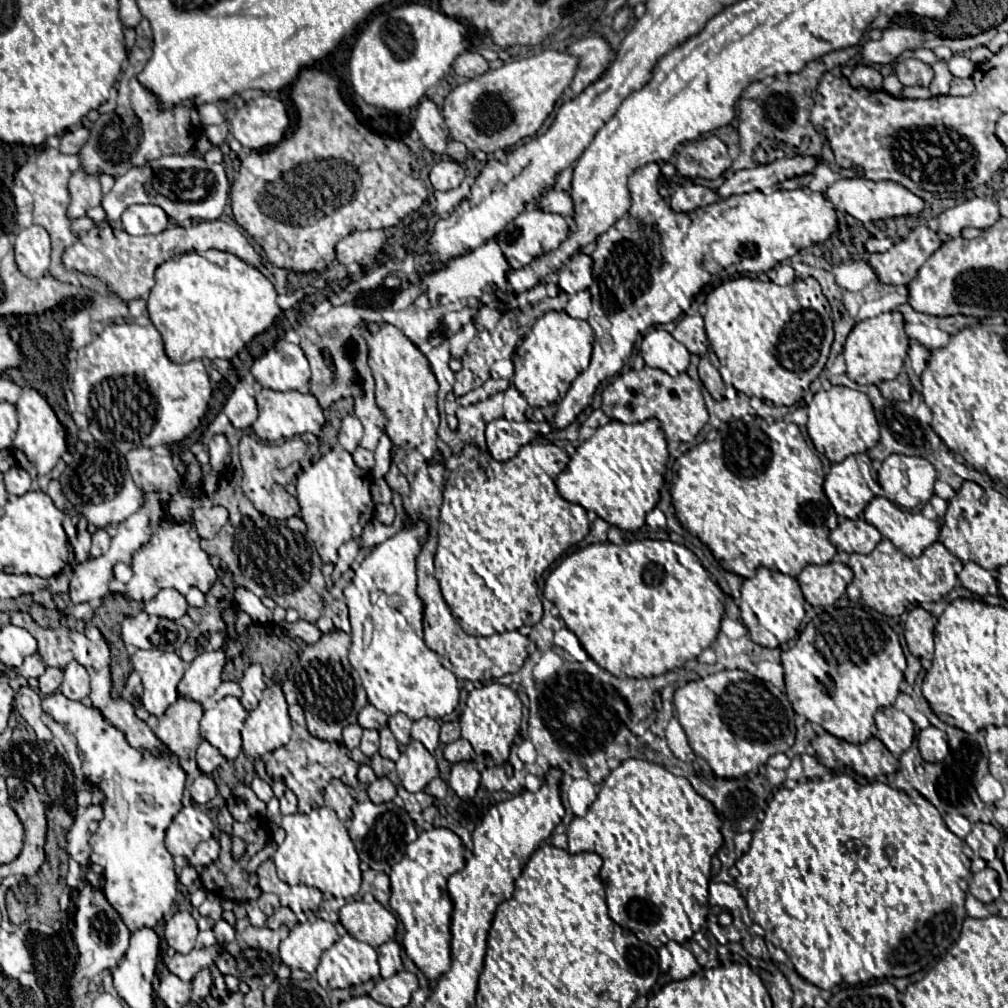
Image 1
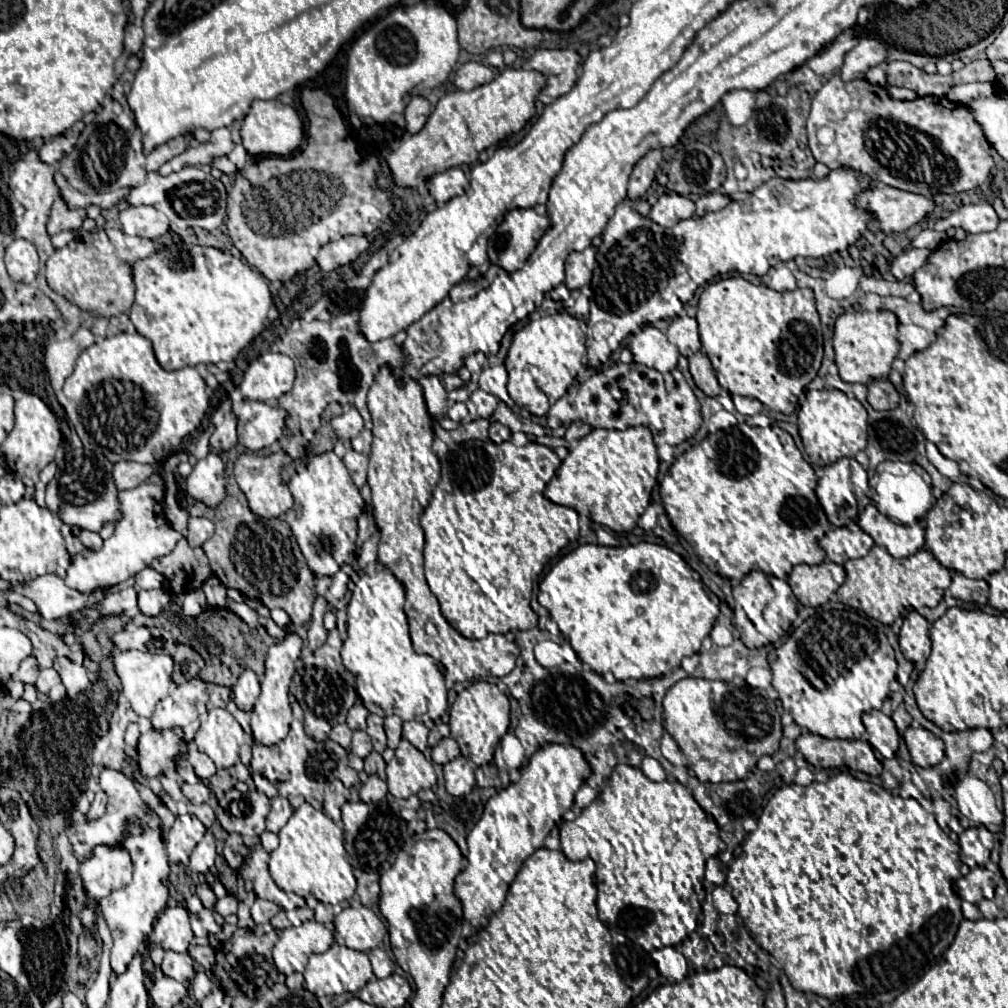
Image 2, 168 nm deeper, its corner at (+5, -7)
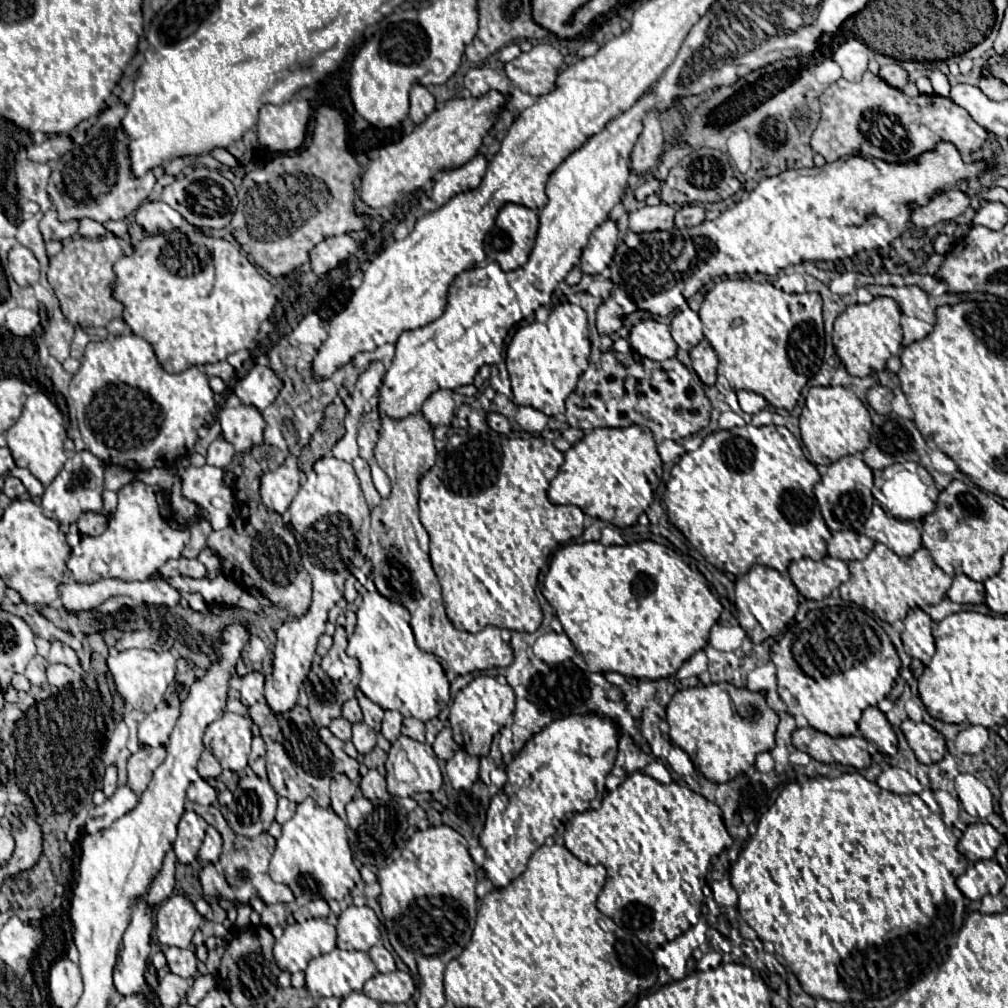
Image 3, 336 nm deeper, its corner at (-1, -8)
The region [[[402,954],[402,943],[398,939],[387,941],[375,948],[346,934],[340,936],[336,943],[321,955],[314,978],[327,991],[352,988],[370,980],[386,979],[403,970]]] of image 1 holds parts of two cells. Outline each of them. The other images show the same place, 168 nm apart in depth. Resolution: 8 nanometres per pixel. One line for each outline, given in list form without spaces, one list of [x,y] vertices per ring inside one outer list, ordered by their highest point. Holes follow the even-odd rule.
[[[350,934],[340,936],[336,943],[321,955],[314,976],[324,990],[347,989],[381,978],[377,948],[354,939]]]
[[[398,939],[387,941],[377,948],[381,978],[393,977],[403,970],[403,948]]]

